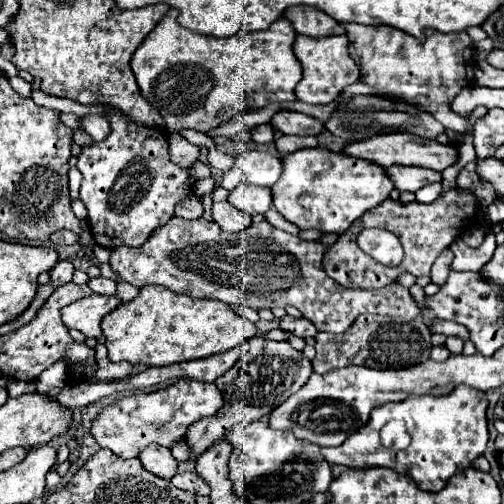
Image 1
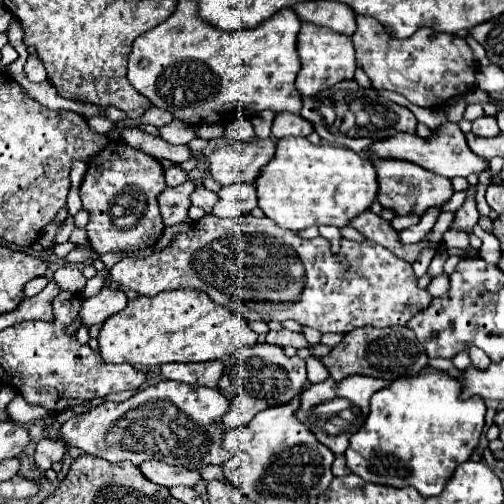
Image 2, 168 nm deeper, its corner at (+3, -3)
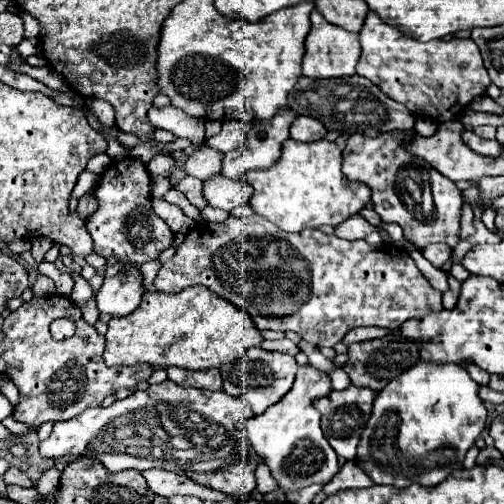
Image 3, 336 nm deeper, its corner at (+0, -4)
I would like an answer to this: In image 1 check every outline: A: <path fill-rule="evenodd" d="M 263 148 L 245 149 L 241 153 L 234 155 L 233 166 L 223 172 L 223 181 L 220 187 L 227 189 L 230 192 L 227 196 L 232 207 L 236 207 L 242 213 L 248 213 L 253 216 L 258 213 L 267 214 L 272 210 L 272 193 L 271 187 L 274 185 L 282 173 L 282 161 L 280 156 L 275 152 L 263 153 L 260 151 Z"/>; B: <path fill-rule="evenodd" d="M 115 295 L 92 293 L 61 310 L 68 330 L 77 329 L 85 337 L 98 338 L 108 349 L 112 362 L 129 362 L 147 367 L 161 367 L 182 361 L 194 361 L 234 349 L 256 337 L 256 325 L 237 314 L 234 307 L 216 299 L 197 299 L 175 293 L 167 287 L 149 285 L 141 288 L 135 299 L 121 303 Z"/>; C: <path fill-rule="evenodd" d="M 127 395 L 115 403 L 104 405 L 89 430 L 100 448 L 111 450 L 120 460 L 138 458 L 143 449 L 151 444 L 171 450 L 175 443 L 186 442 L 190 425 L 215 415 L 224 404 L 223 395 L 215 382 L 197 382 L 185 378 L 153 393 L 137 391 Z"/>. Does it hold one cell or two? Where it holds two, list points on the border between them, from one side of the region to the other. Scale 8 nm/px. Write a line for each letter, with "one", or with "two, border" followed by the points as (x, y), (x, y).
A: two, border (269, 188), (247, 180), (241, 180), (229, 191)
B: two, border (121, 304), (111, 310), (100, 321), (99, 326), (102, 334)
C: one

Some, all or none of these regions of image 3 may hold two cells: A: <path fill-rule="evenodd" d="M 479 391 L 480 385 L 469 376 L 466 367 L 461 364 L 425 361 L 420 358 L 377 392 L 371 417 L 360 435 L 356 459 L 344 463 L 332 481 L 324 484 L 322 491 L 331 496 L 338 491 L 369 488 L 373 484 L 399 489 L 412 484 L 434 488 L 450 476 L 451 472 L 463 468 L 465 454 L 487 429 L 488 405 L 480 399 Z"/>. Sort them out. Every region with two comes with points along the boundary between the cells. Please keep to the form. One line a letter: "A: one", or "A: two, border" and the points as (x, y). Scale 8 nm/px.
A: two, border (354, 459), (356, 464), (374, 483)

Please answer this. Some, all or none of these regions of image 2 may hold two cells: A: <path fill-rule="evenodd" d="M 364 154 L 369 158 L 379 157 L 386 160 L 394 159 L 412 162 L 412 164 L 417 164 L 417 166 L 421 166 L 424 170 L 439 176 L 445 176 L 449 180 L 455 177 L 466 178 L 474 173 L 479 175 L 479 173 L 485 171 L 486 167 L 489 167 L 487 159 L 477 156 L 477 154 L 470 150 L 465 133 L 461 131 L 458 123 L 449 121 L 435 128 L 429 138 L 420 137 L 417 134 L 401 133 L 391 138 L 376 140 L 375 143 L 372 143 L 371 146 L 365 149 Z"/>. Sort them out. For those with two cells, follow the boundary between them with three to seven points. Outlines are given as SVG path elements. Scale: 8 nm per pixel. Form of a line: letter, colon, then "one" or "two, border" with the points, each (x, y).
A: one

